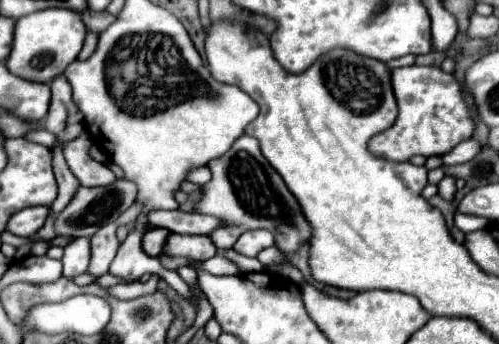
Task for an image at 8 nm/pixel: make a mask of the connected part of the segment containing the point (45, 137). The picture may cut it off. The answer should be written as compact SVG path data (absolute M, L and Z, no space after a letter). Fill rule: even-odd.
M39 128L39 130L29 132L29 134L25 134L25 138L29 142L37 142L37 144L43 144L43 146L48 148L52 148L57 143L56 137L49 132L45 132L45 128Z

